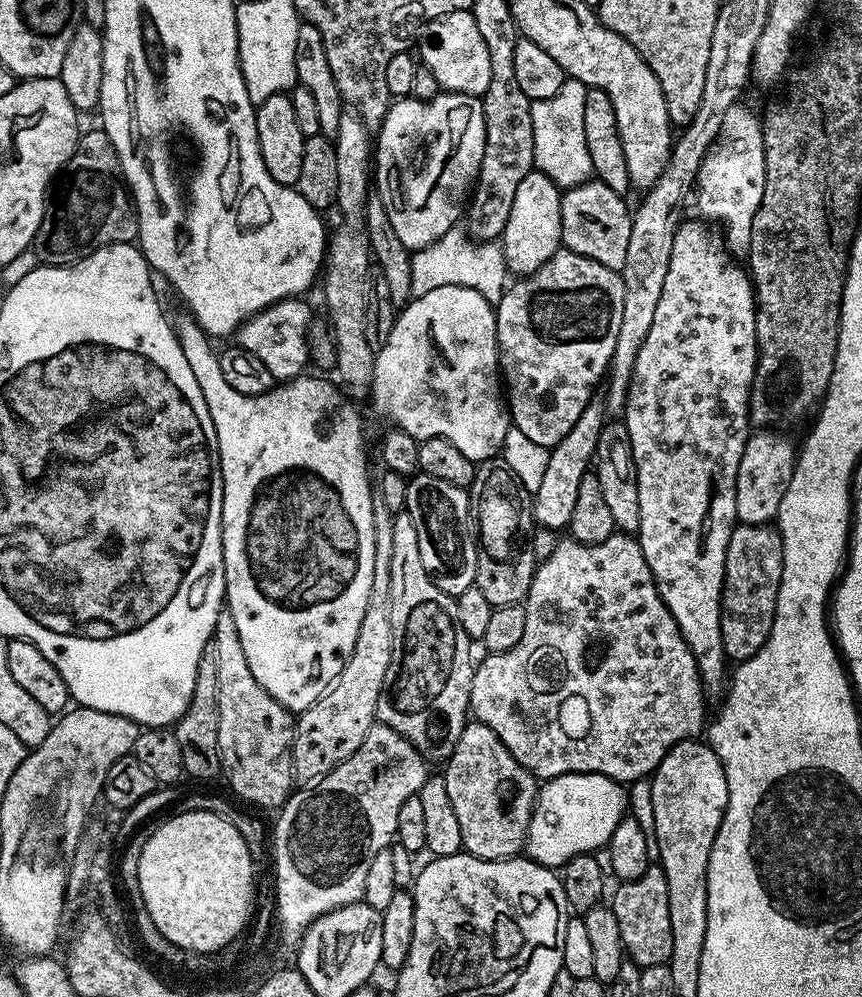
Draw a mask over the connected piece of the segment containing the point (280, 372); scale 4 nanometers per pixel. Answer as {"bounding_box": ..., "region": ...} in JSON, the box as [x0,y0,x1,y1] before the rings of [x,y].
{"bounding_box":[238,298,314,381],"region":[[[304,298],[279,300],[277,304],[264,308],[244,321],[238,329],[239,347],[245,348],[247,352],[254,354],[254,358],[261,360],[266,370],[270,370],[273,381],[294,380],[305,375],[307,368],[304,367],[309,367],[308,333],[314,323],[314,317],[312,308],[306,301]]]}

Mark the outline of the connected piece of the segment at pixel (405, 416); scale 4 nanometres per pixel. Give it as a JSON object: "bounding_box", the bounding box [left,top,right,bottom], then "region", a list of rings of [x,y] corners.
{"bounding_box":[370,286,510,462],"region":[[[438,286],[438,290],[430,290],[430,294],[422,294],[409,299],[408,303],[399,309],[394,326],[390,330],[390,338],[386,346],[376,352],[374,378],[370,389],[370,401],[376,407],[380,416],[385,416],[397,429],[412,435],[417,441],[429,440],[435,436],[446,438],[466,454],[466,458],[477,462],[488,462],[492,456],[504,447],[504,439],[510,427],[510,413],[506,407],[506,396],[502,391],[502,373],[500,371],[500,352],[496,348],[496,309],[478,290],[470,290],[466,286]]]}

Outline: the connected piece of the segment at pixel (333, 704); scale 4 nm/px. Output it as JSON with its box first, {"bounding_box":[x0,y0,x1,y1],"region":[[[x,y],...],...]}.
{"bounding_box":[292,502,394,785],"region":[[[376,502],[372,506],[374,530],[374,582],[370,586],[370,598],[362,626],[358,626],[358,642],[342,666],[342,674],[304,712],[295,717],[292,730],[292,779],[297,785],[315,784],[330,770],[334,770],[346,758],[362,746],[366,734],[377,723],[378,694],[386,682],[386,670],[390,670],[390,654],[394,654],[394,630],[390,626],[390,578],[391,556],[394,554],[393,513]]]}

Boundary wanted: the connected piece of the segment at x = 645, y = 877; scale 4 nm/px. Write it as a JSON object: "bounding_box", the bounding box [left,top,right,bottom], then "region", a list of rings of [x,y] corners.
{"bounding_box":[610,866,674,969],"region":[[[650,866],[640,878],[625,880],[615,885],[616,893],[610,900],[614,918],[618,918],[618,930],[622,930],[622,946],[627,959],[639,969],[667,964],[674,950],[674,938],[670,938],[670,894],[666,890],[666,874],[658,866]]]}

